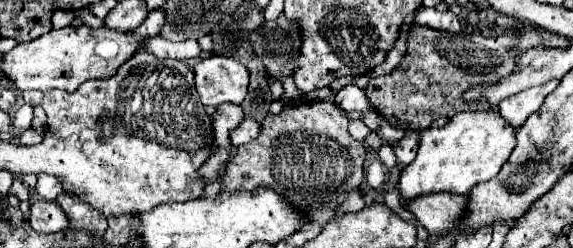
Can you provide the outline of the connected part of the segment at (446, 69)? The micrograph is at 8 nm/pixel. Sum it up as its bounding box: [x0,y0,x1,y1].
[366,24,518,132]

